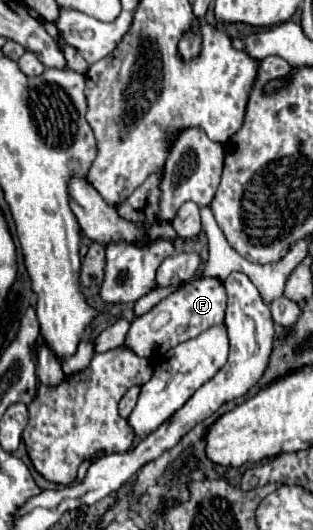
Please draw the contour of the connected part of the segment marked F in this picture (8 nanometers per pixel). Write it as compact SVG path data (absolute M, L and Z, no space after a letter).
M199 278L193 282L187 282L181 290L169 294L165 300L161 300L157 306L153 306L143 316L137 316L129 328L125 344L139 356L157 360L167 350L175 348L181 342L187 342L207 330L209 326L221 324L225 316L227 306L227 294L225 286L217 278Z

